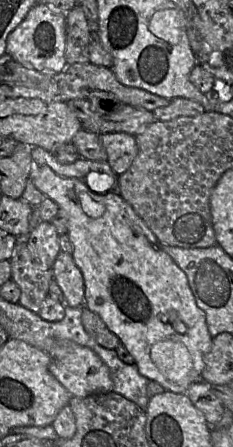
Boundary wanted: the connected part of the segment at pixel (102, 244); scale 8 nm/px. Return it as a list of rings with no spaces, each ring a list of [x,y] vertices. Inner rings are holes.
[[[47,165],[35,166],[32,180],[37,189],[45,197],[55,201],[59,209],[66,214],[67,235],[73,245],[72,257],[84,278],[84,307],[99,315],[108,329],[118,336],[134,357],[135,365],[142,376],[159,383],[167,391],[186,394],[193,383],[201,380],[206,355],[211,349],[213,339],[208,331],[205,313],[196,305],[186,274],[161,249],[156,236],[117,191],[95,193],[82,181],[60,176]],[[171,311],[175,311],[186,325],[185,334],[176,332],[169,322],[168,313]],[[163,340],[182,342],[191,356],[190,372],[181,381],[169,382],[151,359],[152,346]]]

